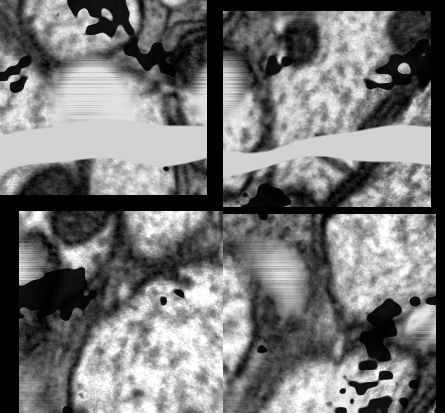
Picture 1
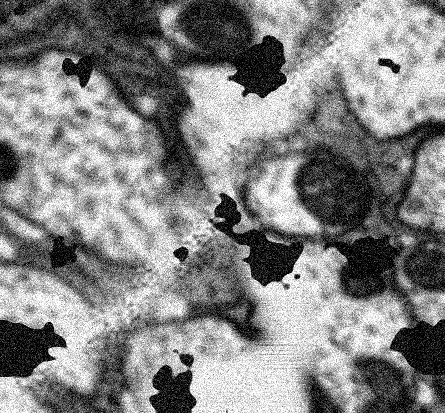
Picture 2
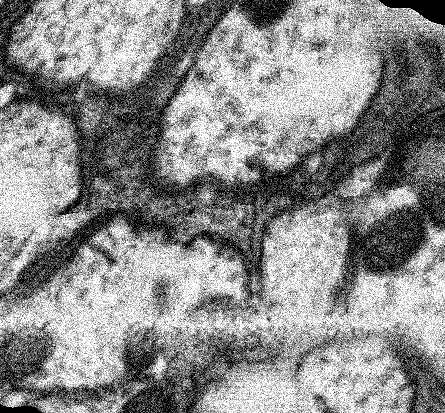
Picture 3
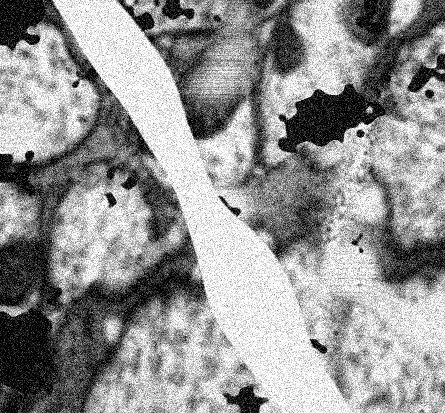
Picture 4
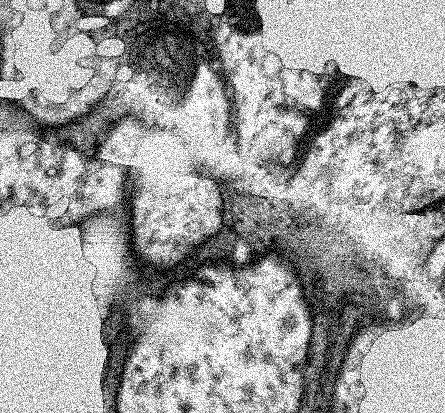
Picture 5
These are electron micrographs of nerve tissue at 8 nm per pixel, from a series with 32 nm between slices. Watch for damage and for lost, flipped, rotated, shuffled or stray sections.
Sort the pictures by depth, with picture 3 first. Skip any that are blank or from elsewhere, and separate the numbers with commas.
3, 1, 5, 2, 4

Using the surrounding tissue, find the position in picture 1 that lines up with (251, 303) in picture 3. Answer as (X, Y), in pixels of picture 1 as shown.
(174, 87)

